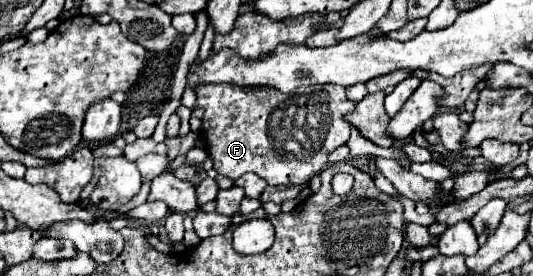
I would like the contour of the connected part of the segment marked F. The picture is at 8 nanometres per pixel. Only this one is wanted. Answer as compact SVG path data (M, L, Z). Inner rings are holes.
M206 84L196 90L196 106L204 108L202 136L206 152L214 158L220 176L236 180L242 172L254 172L270 186L306 184L316 172L328 166L328 154L350 138L346 116L354 102L346 98L346 88L302 86L292 94L272 92L272 88L240 88L234 84Z

